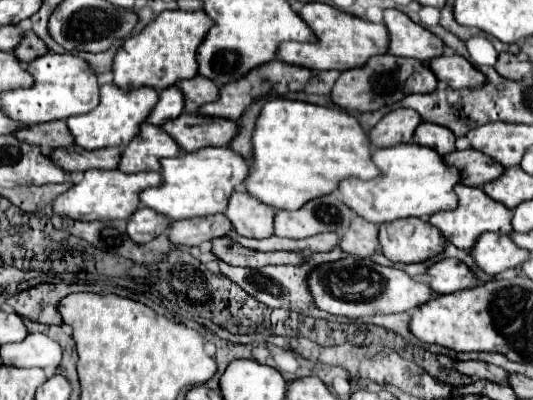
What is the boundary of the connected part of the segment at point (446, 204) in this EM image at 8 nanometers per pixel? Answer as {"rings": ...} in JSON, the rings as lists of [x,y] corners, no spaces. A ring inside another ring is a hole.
{"rings":[[[400,143],[372,151],[372,161],[380,169],[378,177],[370,181],[342,179],[338,185],[342,201],[366,221],[380,225],[402,217],[430,217],[438,211],[456,207],[458,199],[454,185],[460,181],[460,175],[454,167],[446,167],[434,149],[416,143]]]}

